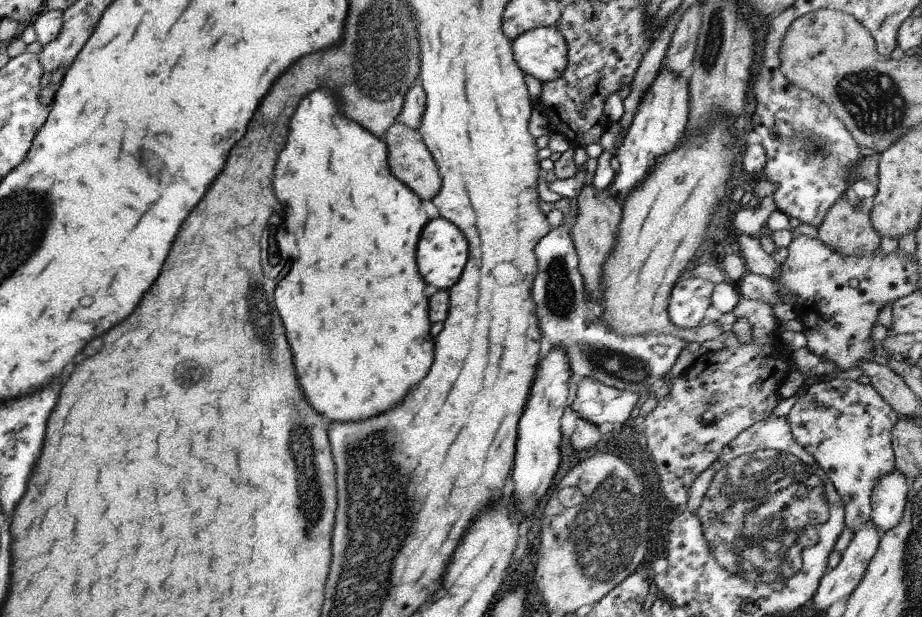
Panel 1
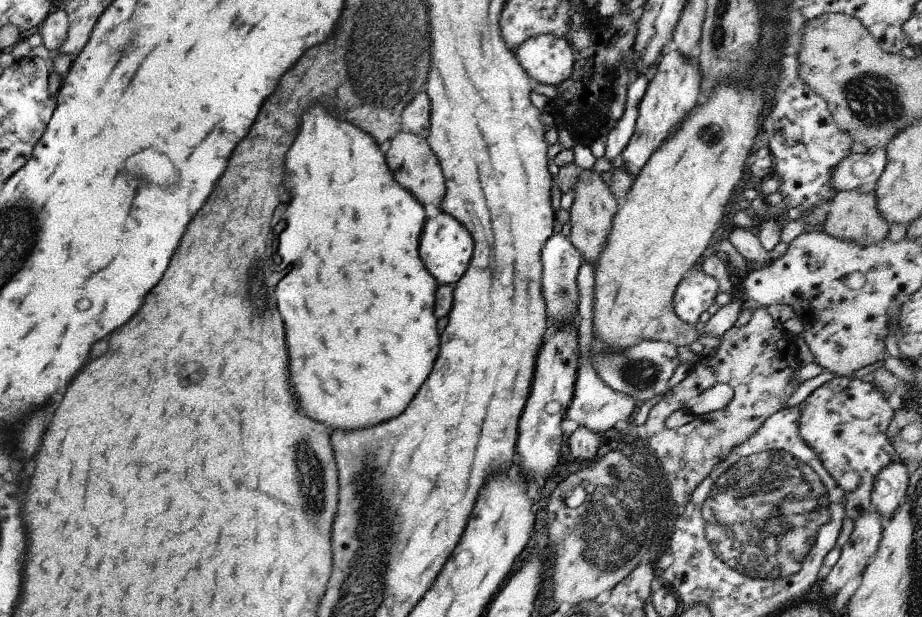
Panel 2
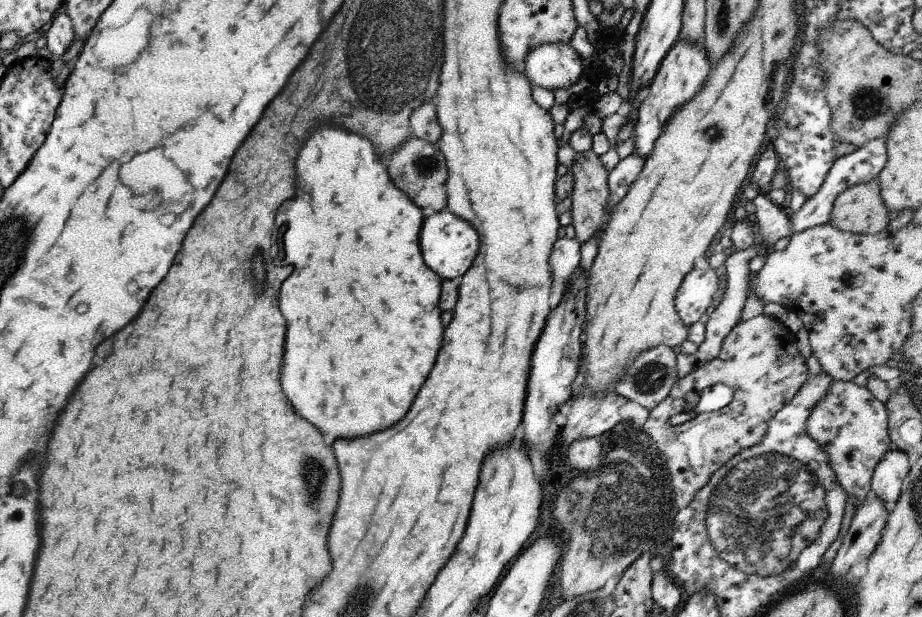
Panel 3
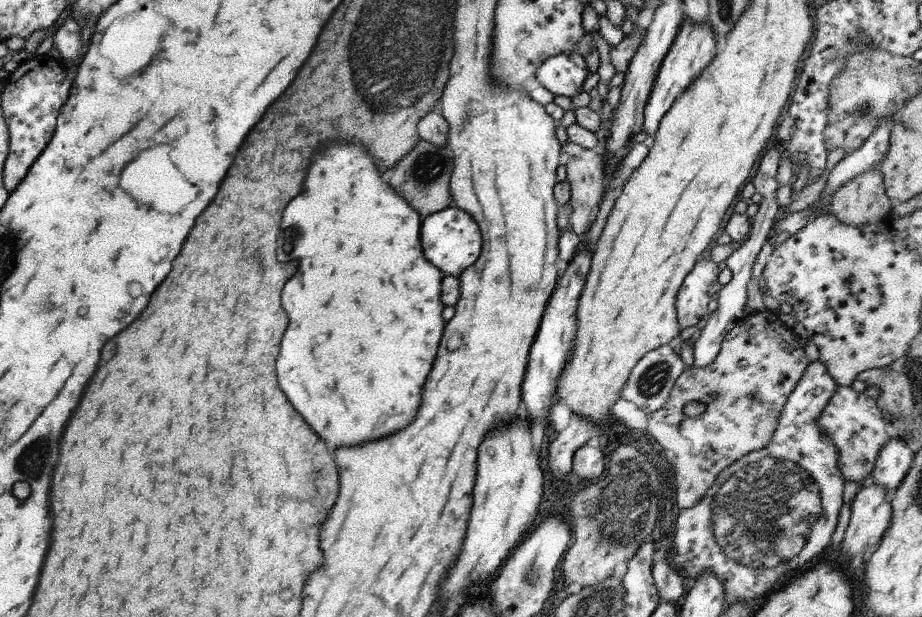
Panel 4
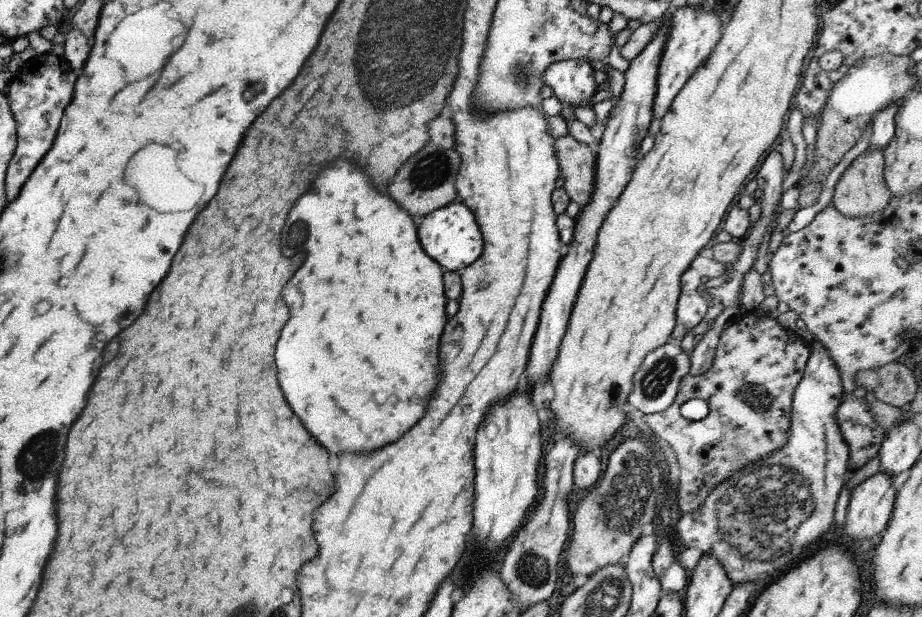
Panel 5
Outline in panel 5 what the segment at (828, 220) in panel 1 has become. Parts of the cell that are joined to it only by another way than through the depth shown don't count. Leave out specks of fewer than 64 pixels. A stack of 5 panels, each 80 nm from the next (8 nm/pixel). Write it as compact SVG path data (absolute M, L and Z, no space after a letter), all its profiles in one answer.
M871 150L871 152L863 152L859 154L845 168L841 174L839 181L835 184L832 196L832 206L839 215L851 218L859 218L869 216L877 212L882 212L891 198L891 194L887 190L887 186L883 181L883 162L882 152L879 150Z

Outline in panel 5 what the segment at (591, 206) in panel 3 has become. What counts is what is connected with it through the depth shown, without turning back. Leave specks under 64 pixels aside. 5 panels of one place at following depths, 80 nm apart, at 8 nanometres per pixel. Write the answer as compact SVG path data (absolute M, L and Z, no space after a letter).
M570 135L555 138L554 146L559 168L558 176L563 178L562 188L581 212L585 204L591 200L595 182L596 154Z

